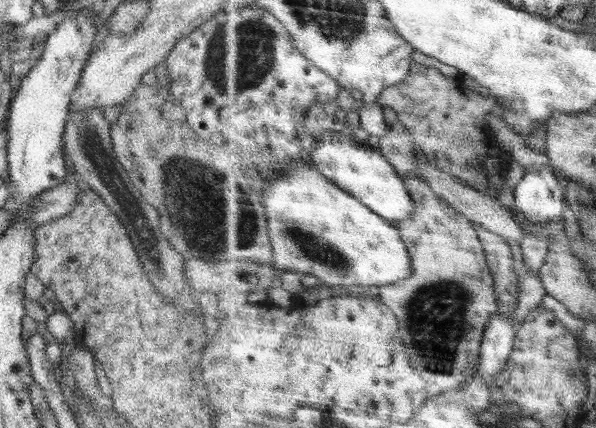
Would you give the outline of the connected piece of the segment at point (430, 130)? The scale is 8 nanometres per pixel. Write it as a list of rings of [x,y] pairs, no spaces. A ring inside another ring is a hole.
[[[414,63],[408,78],[397,85],[386,88],[379,97],[383,107],[391,107],[397,114],[397,121],[402,121],[407,125],[413,134],[416,144],[428,157],[428,160],[443,170],[457,175],[463,182],[470,184],[473,188],[491,195],[498,199],[503,196],[505,185],[512,181],[512,153],[500,145],[500,133],[496,133],[496,125],[490,125],[490,115],[500,114],[502,117],[502,102],[497,97],[484,97],[478,90],[468,90],[462,81],[452,79],[442,75],[442,71],[433,70],[428,65]],[[482,107],[484,107],[484,131],[480,131],[480,121],[482,121]]]

